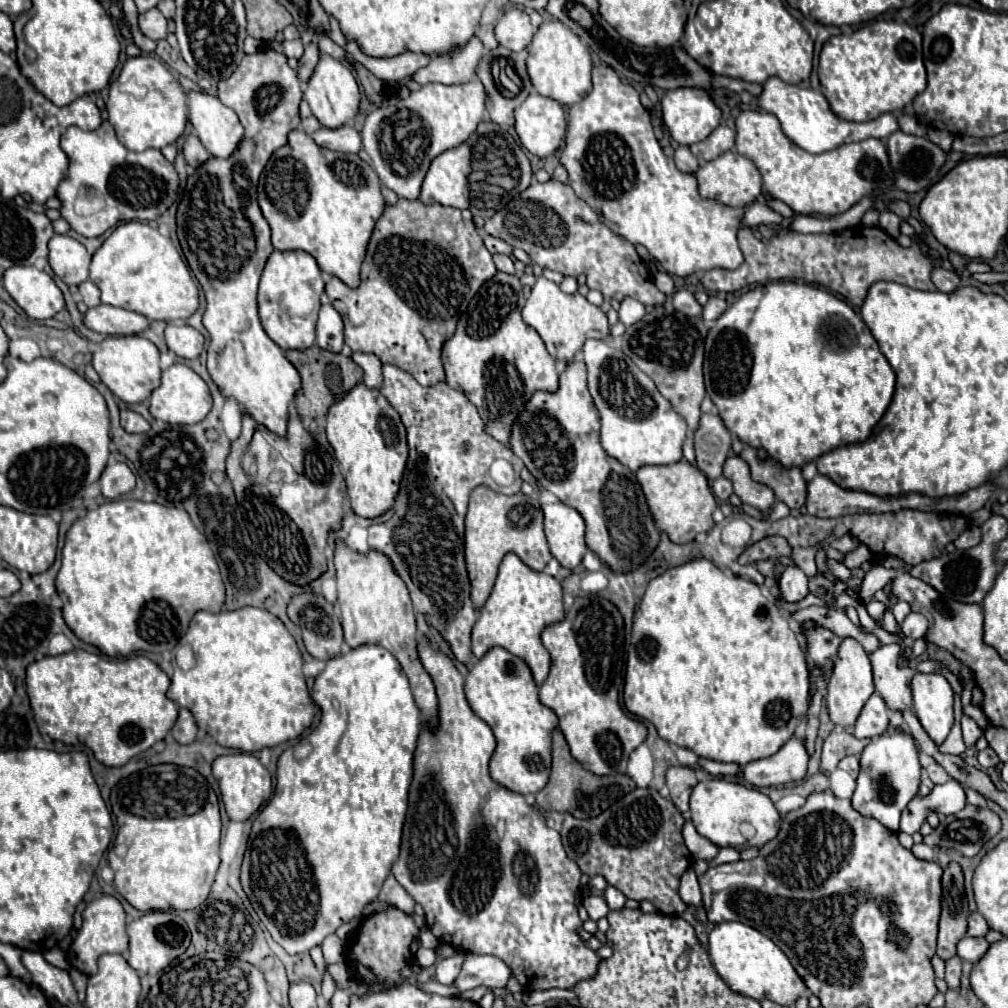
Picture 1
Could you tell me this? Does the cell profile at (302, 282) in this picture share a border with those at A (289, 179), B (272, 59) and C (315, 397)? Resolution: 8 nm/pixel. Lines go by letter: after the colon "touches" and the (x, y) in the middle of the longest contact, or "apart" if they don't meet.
A: touches (305, 252)
B: touches (258, 310)
C: touches (299, 349)

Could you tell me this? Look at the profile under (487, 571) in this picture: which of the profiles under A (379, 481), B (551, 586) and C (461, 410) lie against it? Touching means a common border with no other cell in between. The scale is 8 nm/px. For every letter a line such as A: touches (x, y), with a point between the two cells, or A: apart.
A: apart
B: touches (498, 570)
C: touches (467, 574)

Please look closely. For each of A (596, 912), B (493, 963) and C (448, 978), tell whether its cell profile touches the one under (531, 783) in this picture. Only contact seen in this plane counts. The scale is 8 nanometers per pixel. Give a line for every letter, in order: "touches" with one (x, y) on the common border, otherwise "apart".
A: apart
B: apart
C: apart

